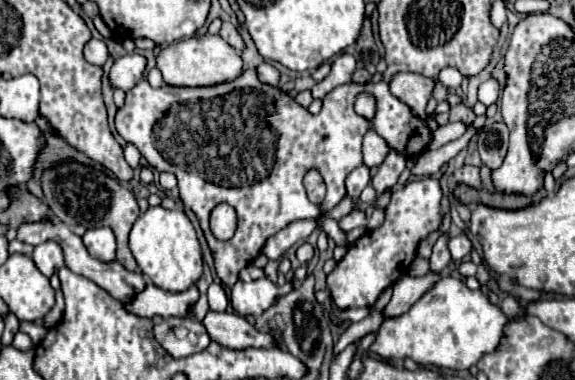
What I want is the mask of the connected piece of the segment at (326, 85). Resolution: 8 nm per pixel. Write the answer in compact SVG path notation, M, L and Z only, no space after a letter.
M344 53L340 57L336 57L328 77L324 77L320 83L316 83L312 87L312 97L314 99L324 99L324 95L330 93L332 89L336 89L336 87L340 87L344 83L350 83L354 69L356 69L356 61L354 61L352 55Z

